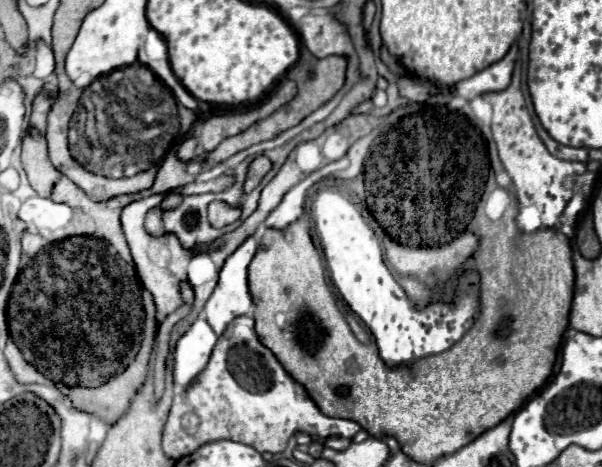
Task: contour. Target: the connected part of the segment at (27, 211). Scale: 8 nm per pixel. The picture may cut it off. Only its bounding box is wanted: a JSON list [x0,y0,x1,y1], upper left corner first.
[20,197,76,241]

